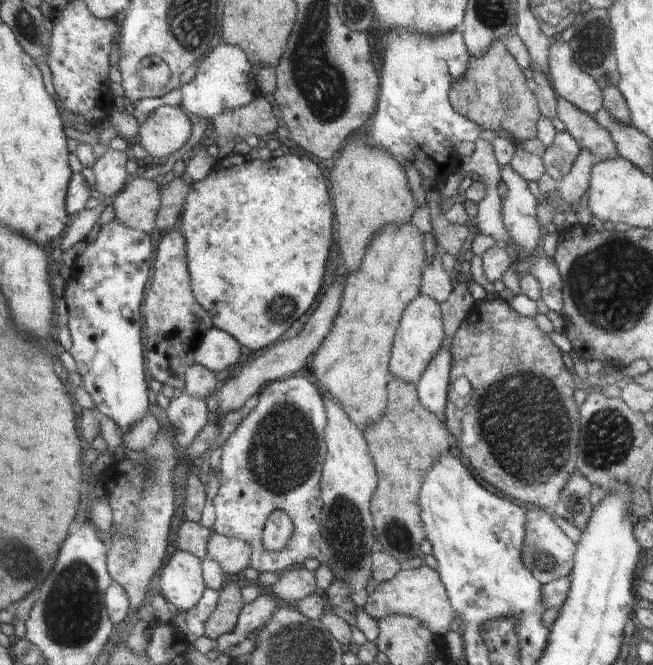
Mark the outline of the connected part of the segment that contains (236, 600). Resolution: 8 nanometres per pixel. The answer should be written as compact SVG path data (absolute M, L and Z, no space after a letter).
M238 581L229 583L219 591L219 599L215 611L208 617L205 624L205 636L216 640L219 636L234 631L244 607L240 589L243 583Z

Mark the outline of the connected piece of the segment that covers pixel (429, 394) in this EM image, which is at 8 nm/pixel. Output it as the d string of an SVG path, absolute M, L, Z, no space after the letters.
M448 344L434 355L422 378L416 382L421 404L435 415L445 415L452 366L453 354Z

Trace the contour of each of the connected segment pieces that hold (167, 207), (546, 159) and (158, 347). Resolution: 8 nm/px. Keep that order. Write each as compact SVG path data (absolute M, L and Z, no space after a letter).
M176 177L171 182L165 184L163 188L163 204L159 210L159 218L157 219L157 227L160 230L172 228L182 210L184 210L184 198L187 198L191 186L181 177Z
M568 131L557 133L552 144L541 156L545 172L558 182L572 170L580 153L581 146Z
M180 230L167 232L156 250L156 262L144 301L145 359L152 378L181 392L186 386L188 367L195 363L195 352L203 336L214 326L212 316L199 305L192 292L186 268L186 244Z

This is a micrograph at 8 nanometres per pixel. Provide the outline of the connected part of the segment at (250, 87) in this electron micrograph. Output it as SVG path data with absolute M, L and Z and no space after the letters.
M218 44L206 56L206 60L200 66L197 65L181 88L181 106L184 106L189 113L213 120L215 116L223 114L224 109L234 110L252 102L259 93L257 76L247 54L238 46Z

